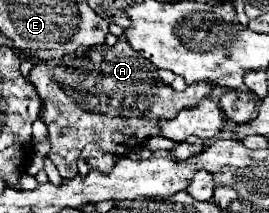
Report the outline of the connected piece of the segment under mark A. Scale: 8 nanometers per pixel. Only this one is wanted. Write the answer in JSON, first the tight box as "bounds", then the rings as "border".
{"bounds":[29,40,213,178],"border":[[[119,40],[115,46],[103,44],[95,48],[79,48],[79,52],[67,54],[59,60],[39,62],[33,66],[29,78],[39,96],[45,100],[43,120],[51,138],[49,158],[63,178],[73,178],[77,174],[77,158],[87,144],[95,144],[115,156],[127,156],[135,146],[159,134],[155,132],[155,120],[171,118],[179,110],[199,104],[199,100],[203,100],[213,88],[213,84],[191,84],[183,92],[173,90],[169,84],[163,84],[161,78],[157,78],[157,68],[141,52],[133,50],[127,40]]]}

